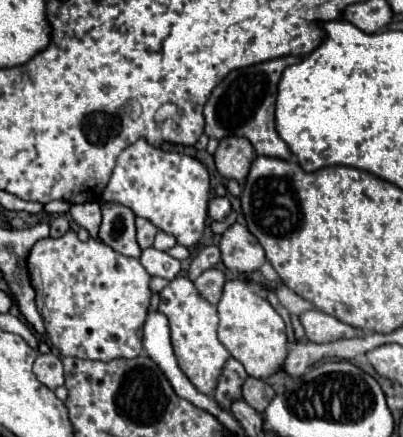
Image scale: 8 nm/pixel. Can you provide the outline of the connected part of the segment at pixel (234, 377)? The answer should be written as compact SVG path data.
M228 359L226 367L218 379L218 387L214 391L214 399L216 403L230 411L230 403L234 403L234 399L242 399L242 383L246 381L246 371L242 367L240 361L236 359Z

